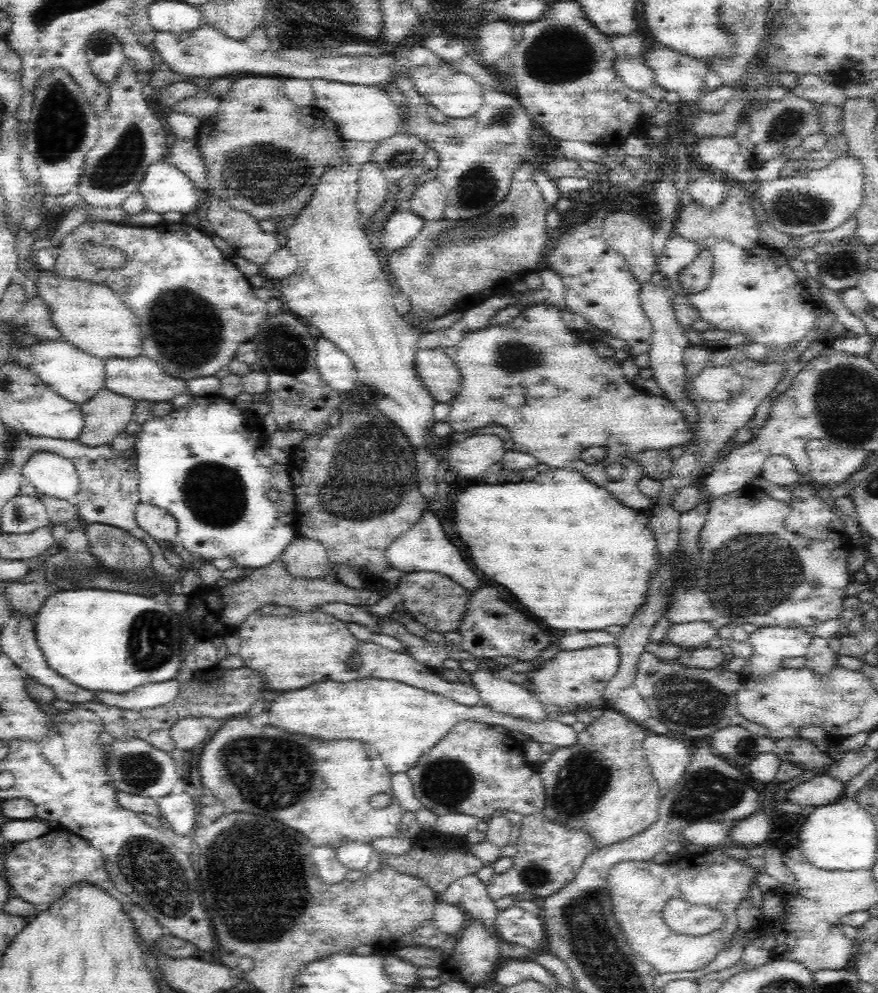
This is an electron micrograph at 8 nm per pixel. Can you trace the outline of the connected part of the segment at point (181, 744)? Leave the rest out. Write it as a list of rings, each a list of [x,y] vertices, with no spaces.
[[[195,716],[182,718],[169,728],[175,748],[184,751],[192,750],[192,748],[199,749],[203,746],[208,740],[208,730],[206,722]]]

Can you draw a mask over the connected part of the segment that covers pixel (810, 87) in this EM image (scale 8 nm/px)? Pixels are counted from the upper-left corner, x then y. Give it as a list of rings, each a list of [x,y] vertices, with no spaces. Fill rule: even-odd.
[[[800,75],[796,86],[791,89],[795,96],[809,100],[815,104],[832,104],[843,108],[848,100],[844,90],[833,84],[825,84],[818,75]]]

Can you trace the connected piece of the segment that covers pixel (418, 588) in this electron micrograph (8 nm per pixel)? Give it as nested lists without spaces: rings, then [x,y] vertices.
[[[430,572],[405,573],[395,590],[387,590],[386,594],[374,604],[365,606],[364,611],[372,616],[384,616],[392,612],[397,605],[403,605],[407,612],[416,622],[437,633],[454,632],[458,630],[458,624],[466,612],[466,604],[471,592],[454,583],[450,578]]]

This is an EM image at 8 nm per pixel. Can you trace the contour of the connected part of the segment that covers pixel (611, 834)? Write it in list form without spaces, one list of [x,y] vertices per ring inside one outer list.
[[[604,709],[602,716],[595,718],[591,724],[589,724],[579,735],[576,744],[569,747],[557,748],[551,753],[551,757],[548,761],[542,764],[539,768],[540,778],[544,783],[545,789],[545,802],[542,808],[542,813],[546,815],[550,820],[555,820],[563,825],[568,825],[570,828],[586,829],[588,835],[592,837],[594,841],[594,849],[604,848],[614,843],[626,840],[628,837],[636,836],[640,834],[645,828],[651,827],[659,817],[659,804],[662,801],[663,795],[659,786],[653,777],[651,766],[644,756],[642,750],[642,744],[644,739],[650,734],[647,728],[642,724],[635,723],[630,719],[627,719],[622,713],[619,713],[616,709]]]

